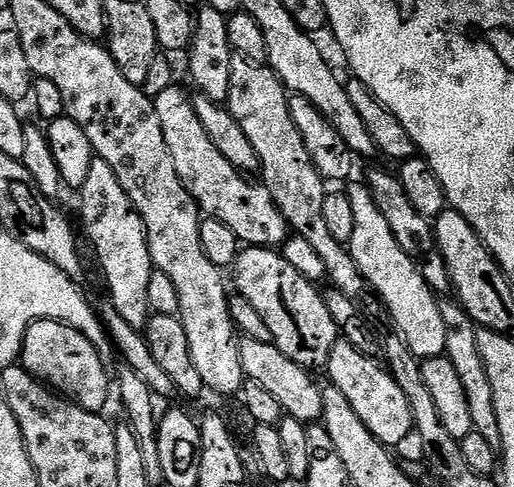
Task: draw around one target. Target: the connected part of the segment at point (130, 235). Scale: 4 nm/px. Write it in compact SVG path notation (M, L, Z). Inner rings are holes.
M95 158L91 162L87 182L83 182L83 186L79 189L79 196L81 196L82 224L80 227L83 229L83 236L87 244L87 239L89 239L94 254L101 259L101 272L105 275L106 286L109 287L107 298L113 303L115 310L119 310L119 314L126 322L131 322L131 326L136 328L144 329L151 315L149 291L151 290L151 274L155 269L151 250L147 246L147 230L143 218L135 210L131 198L127 198L123 186L119 186L119 178L115 178L115 170L111 170L111 166L107 166L107 162L102 160Z

